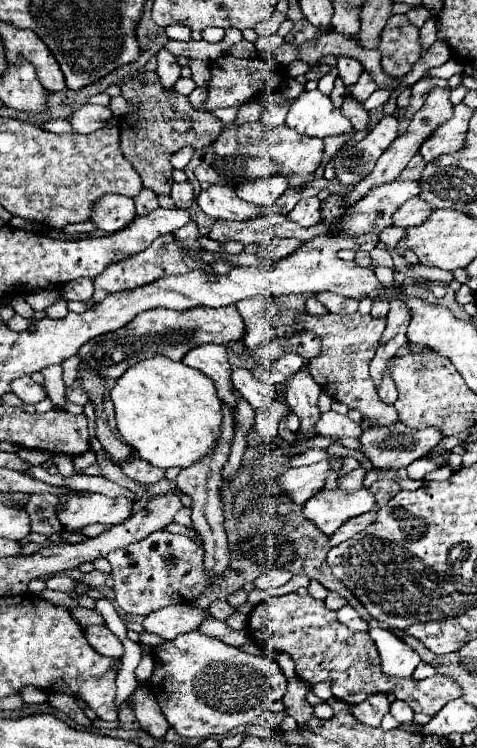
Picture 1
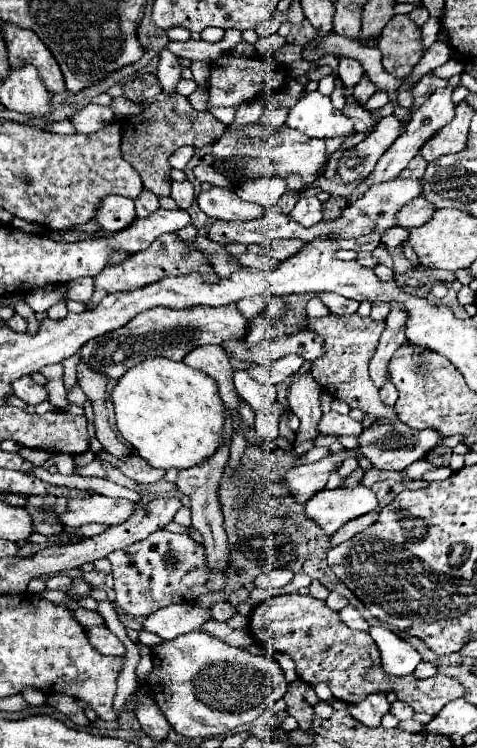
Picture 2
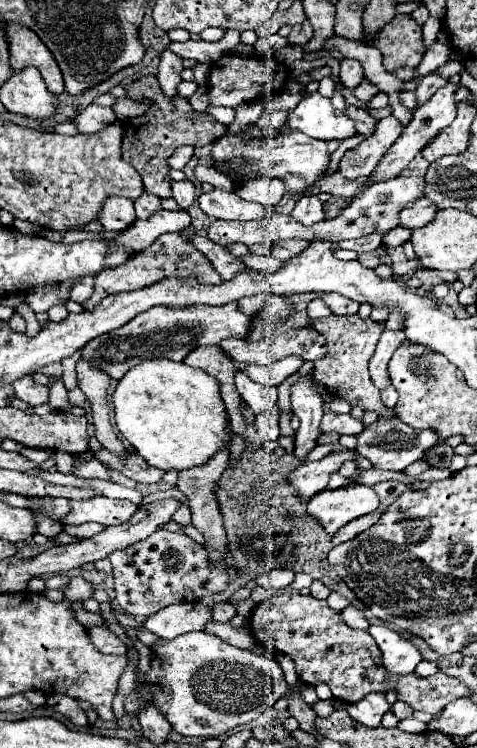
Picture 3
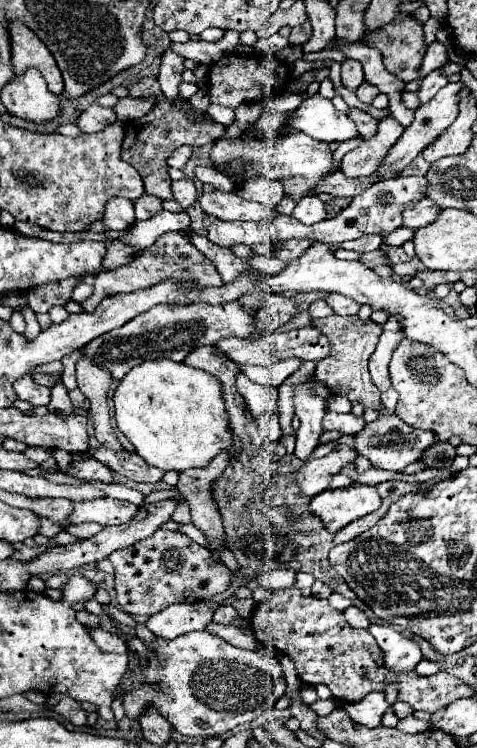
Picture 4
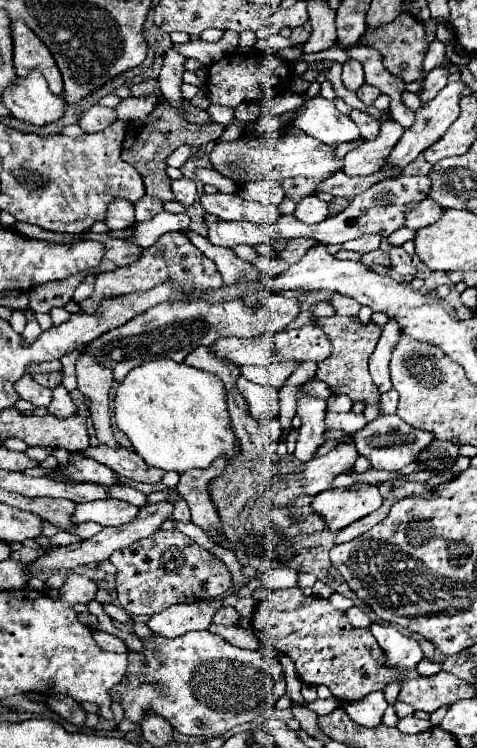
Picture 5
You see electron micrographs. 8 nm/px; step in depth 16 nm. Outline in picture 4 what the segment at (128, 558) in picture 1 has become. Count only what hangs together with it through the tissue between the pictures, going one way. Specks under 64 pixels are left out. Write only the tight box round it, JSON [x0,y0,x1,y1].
[110,530,230,616]

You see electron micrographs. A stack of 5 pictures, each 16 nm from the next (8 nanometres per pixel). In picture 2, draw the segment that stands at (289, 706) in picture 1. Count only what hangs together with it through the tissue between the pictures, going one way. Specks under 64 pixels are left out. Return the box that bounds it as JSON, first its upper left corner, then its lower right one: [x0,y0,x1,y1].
[284,680,314,730]

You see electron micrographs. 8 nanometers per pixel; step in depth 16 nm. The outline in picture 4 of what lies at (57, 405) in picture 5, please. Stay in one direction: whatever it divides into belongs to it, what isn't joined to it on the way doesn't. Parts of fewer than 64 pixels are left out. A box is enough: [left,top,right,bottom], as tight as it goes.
[48,380,72,414]

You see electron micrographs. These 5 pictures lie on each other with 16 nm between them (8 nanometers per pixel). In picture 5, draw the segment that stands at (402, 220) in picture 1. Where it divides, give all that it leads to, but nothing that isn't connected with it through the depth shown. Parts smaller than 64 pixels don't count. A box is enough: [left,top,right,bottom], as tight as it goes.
[404,198,442,230]

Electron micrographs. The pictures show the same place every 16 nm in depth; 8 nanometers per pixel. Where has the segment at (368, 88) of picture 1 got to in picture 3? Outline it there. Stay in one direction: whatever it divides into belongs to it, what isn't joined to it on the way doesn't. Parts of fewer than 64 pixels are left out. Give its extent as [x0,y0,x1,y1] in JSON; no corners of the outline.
[354,78,378,104]

